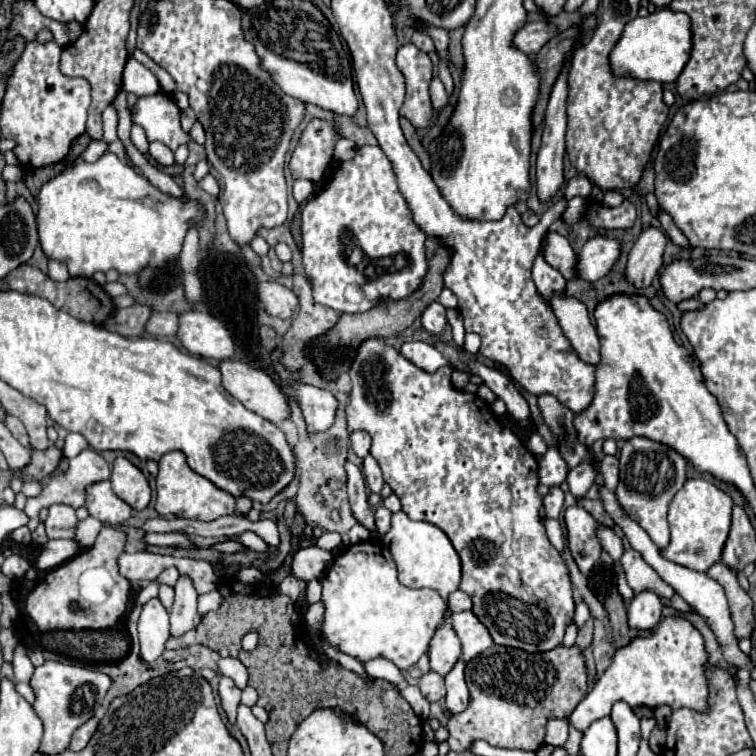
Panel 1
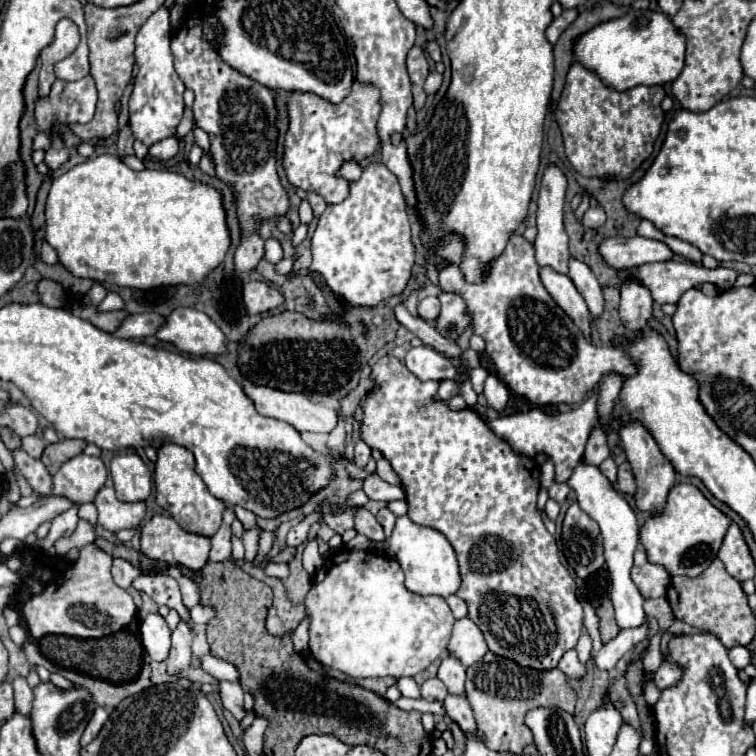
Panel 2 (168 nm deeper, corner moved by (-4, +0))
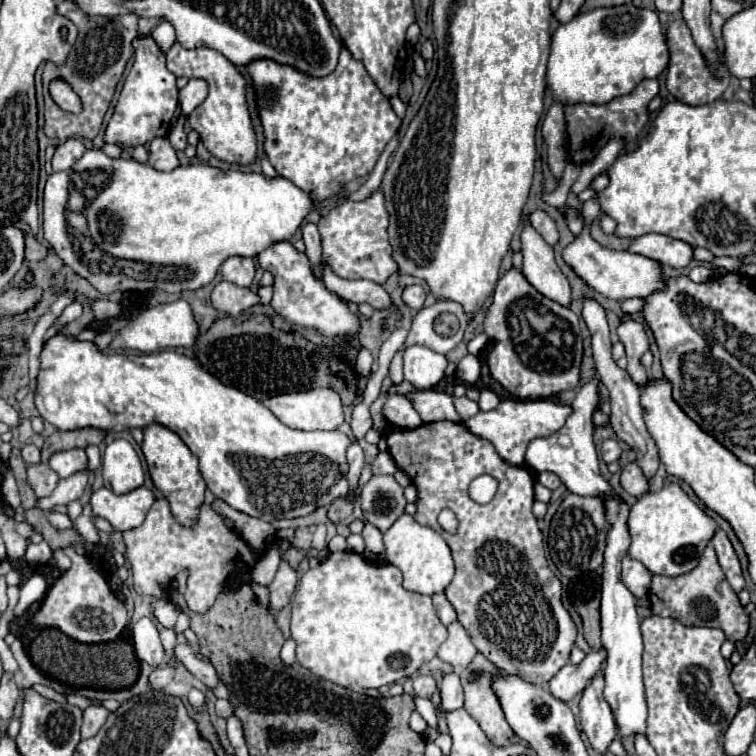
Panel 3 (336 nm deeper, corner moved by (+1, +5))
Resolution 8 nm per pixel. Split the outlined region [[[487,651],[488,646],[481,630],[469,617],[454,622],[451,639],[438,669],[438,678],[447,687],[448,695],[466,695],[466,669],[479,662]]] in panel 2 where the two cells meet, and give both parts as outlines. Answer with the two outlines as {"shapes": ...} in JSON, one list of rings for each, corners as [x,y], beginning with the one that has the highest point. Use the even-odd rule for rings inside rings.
{"shapes":[[[[469,617],[454,622],[445,654],[468,669],[487,653],[488,646],[479,627]]],[[[445,654],[438,669],[438,678],[447,687],[448,695],[466,695],[466,668],[456,658]]]]}

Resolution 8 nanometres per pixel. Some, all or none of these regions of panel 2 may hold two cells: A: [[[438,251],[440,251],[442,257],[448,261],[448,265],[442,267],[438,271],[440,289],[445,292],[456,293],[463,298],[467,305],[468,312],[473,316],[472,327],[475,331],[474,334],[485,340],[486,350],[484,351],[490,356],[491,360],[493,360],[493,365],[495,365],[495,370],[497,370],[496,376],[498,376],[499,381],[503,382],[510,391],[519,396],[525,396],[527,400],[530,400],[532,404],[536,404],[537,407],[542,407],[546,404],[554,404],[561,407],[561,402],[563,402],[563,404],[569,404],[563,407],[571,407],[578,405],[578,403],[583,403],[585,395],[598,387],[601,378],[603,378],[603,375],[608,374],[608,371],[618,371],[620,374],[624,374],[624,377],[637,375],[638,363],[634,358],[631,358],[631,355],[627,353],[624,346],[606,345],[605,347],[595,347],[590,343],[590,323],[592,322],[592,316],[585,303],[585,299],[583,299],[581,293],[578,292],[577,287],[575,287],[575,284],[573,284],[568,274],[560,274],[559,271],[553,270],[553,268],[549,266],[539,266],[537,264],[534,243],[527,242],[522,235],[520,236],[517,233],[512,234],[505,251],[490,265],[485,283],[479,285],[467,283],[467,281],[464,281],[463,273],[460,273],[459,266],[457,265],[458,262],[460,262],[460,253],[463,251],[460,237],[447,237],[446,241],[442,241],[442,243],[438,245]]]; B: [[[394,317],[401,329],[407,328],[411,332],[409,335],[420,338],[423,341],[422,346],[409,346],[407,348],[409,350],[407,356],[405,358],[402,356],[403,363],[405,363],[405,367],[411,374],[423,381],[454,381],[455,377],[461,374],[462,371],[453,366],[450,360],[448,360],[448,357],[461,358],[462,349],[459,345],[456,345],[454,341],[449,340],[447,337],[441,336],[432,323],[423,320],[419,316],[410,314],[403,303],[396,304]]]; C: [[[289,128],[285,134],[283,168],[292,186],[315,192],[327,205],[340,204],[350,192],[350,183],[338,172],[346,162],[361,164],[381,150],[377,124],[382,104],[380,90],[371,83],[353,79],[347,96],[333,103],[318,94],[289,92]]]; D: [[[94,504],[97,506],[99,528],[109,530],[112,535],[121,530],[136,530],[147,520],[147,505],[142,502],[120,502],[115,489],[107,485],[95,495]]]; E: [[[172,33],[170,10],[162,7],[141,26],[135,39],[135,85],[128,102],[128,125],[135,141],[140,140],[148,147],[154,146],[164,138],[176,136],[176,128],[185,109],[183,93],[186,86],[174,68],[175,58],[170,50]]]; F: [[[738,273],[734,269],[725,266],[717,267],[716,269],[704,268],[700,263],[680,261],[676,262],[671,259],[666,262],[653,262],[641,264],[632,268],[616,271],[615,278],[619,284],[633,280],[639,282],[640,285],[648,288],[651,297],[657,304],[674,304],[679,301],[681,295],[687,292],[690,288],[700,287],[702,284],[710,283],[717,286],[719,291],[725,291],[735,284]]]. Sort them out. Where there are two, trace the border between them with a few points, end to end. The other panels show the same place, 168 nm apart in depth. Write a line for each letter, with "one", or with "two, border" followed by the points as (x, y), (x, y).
A: two, border (540, 266), (538, 268), (540, 282), (554, 302), (588, 339)
B: two, border (423, 345), (432, 346), (447, 357)
C: one
D: one
E: one
F: one

